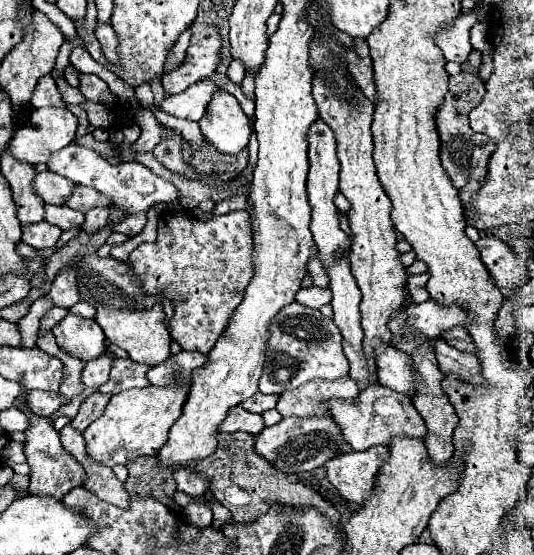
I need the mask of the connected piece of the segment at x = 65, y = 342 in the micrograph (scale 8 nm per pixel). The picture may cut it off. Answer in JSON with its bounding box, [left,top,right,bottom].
[52,312,106,362]

